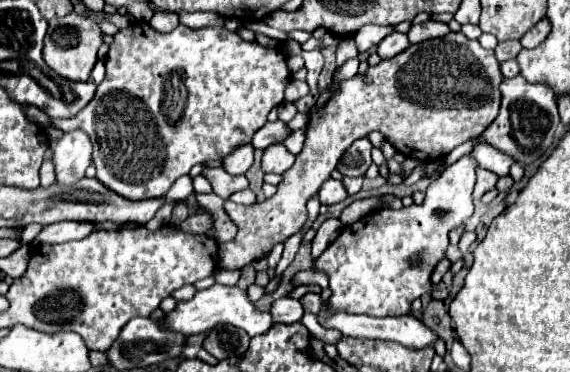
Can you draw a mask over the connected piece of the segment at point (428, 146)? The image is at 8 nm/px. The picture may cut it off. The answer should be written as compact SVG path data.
M448 33L438 39L410 45L394 59L386 59L374 67L368 67L364 75L342 81L340 91L324 107L310 113L304 149L296 155L292 169L282 175L284 179L278 185L278 191L270 199L254 203L250 207L236 205L230 199L224 203L224 211L236 223L238 235L228 243L218 245L218 263L224 269L242 269L248 263L266 257L276 243L284 243L294 233L300 233L308 221L306 201L318 193L320 185L336 169L338 159L352 145L352 141L366 137L370 131L380 131L386 141L396 147L396 151L424 163L446 157L460 143L478 137L480 131L486 131L488 123L492 123L498 115L502 79L504 77L500 73L500 63L496 61L492 49L484 49L478 41L470 41L462 33Z

